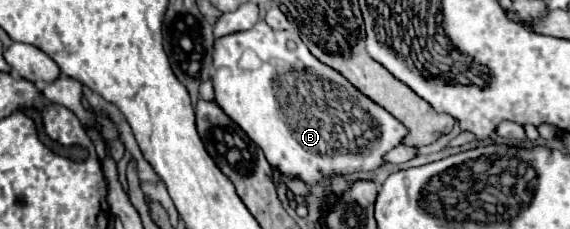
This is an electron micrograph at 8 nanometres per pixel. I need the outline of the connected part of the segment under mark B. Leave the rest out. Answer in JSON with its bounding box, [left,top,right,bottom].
[211,20,407,184]

